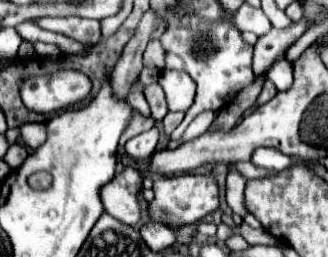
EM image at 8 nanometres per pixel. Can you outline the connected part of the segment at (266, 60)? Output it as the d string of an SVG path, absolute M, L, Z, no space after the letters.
M302 19L294 23L294 27L282 31L282 29L270 29L266 35L258 37L254 45L254 75L264 75L266 69L274 63L280 51L288 49L304 31L308 29L308 21Z

